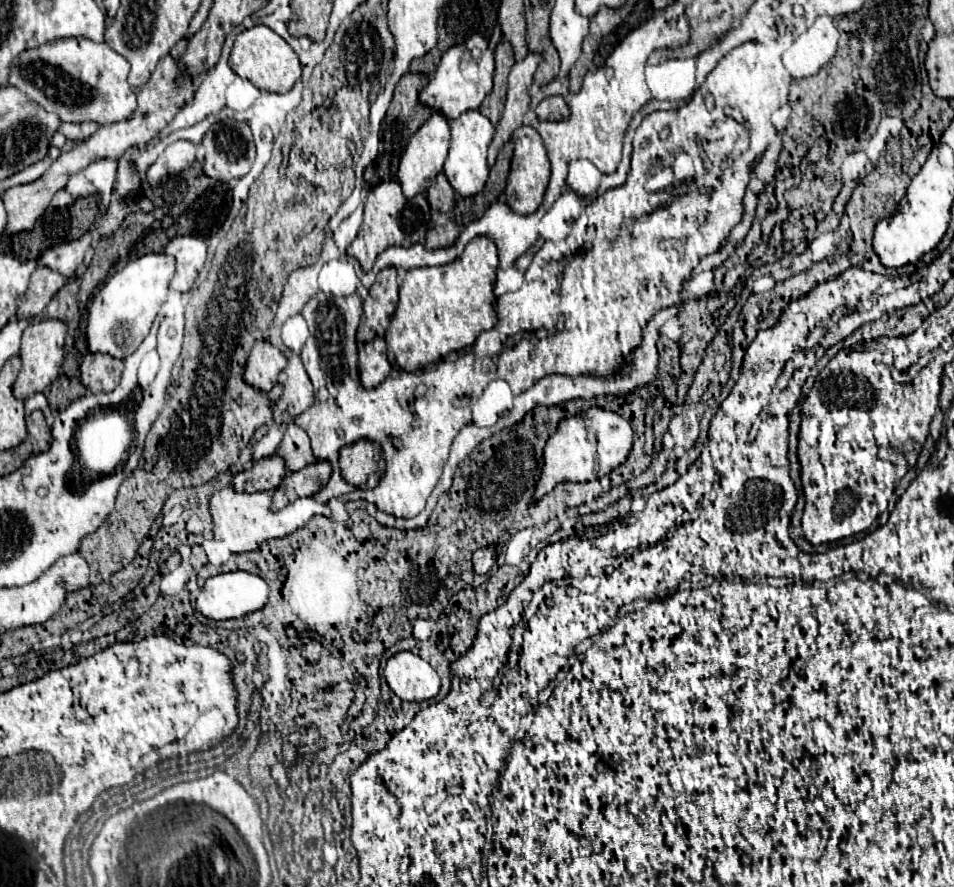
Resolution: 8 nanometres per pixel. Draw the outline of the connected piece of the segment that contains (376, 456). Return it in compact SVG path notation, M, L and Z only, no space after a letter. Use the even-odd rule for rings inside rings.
M360 438L350 446L340 450L340 468L342 478L362 490L376 486L376 466L378 466L378 482L384 472L384 462L380 460L382 448L380 444ZM378 460L378 462L376 462Z

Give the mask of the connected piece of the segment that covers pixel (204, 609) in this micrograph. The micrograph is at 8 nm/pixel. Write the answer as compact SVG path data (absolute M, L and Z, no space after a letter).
M238 570L238 572L226 572L226 574L218 574L212 576L204 582L198 598L196 598L196 608L212 620L228 620L228 618L240 618L244 614L256 612L260 608L264 608L266 600L268 600L268 584L250 572Z

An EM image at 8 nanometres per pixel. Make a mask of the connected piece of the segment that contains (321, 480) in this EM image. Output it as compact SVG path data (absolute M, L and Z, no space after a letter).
M318 460L298 472L292 472L292 476L286 476L282 482L282 488L288 496L290 502L294 502L296 498L304 498L304 496L314 496L320 492L322 486L326 486L328 478L332 474L332 466L326 460Z

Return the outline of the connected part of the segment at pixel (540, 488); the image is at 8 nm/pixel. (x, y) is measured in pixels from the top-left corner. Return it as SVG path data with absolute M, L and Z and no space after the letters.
M592 406L576 416L564 418L544 446L544 468L536 486L536 498L544 496L544 486L556 486L560 482L588 482L610 474L622 464L632 448L632 428L616 412Z

